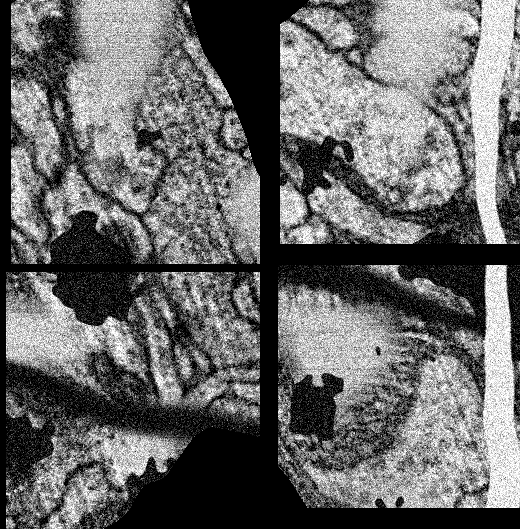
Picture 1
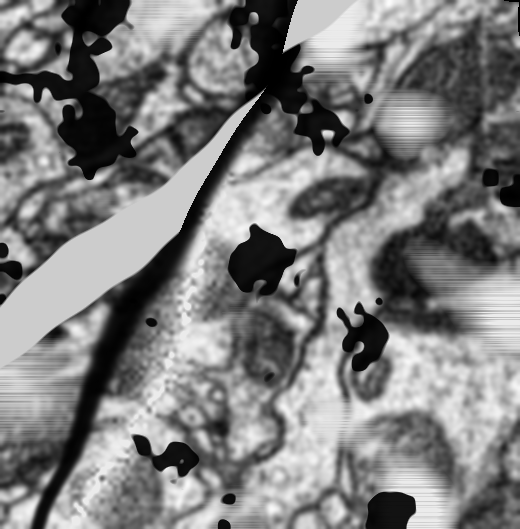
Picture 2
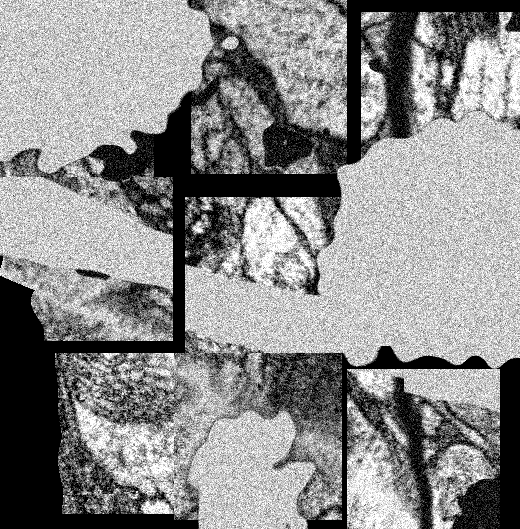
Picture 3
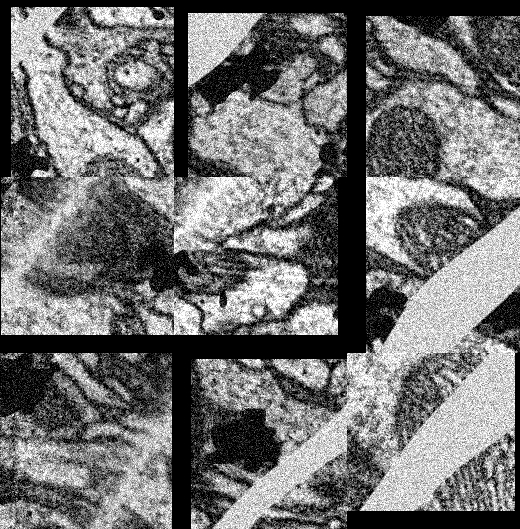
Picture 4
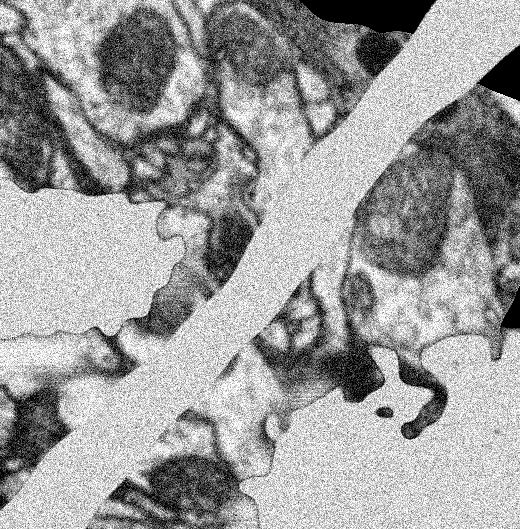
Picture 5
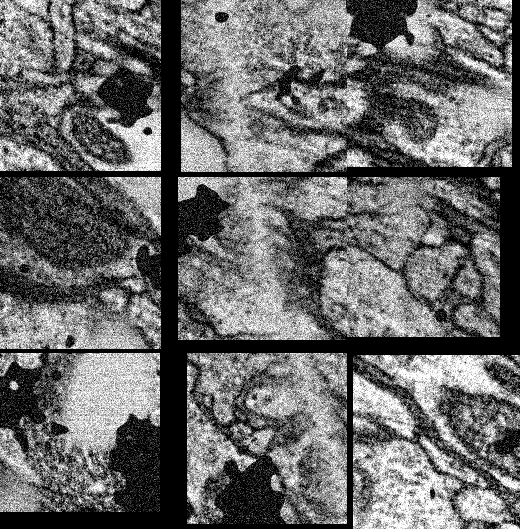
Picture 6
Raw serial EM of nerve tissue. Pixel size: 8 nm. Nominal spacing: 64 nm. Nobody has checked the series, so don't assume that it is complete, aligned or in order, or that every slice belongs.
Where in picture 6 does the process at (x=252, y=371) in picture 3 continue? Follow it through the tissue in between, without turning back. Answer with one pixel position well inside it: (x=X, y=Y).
(x=136, y=285)

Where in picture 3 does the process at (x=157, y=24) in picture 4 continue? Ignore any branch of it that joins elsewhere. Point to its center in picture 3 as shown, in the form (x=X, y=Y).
(x=275, y=262)

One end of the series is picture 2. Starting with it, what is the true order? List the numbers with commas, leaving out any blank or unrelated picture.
2, 5, 4, 6, 1, 3

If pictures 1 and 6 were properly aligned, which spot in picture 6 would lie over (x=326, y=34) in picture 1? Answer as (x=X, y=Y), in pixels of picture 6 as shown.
(x=470, y=330)

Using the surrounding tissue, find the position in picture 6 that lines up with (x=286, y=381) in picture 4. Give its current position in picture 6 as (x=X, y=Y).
(x=454, y=57)

